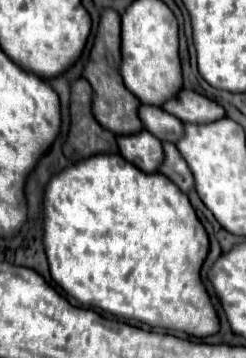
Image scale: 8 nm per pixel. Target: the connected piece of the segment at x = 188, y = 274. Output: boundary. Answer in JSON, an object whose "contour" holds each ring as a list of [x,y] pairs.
{"contour":[[[95,154],[91,158],[77,162],[77,166],[69,166],[69,168],[61,170],[57,176],[53,176],[49,180],[49,184],[45,188],[45,196],[43,196],[43,246],[45,246],[51,278],[83,306],[93,306],[93,308],[99,308],[99,310],[109,312],[113,316],[145,322],[155,328],[179,330],[179,332],[185,332],[185,334],[197,336],[197,338],[211,336],[219,330],[219,318],[213,310],[207,290],[203,288],[203,284],[199,280],[199,268],[201,268],[201,264],[207,256],[207,250],[209,250],[207,232],[205,232],[203,224],[199,222],[199,218],[195,216],[195,210],[191,208],[187,194],[183,194],[173,182],[167,182],[167,178],[163,178],[163,174],[159,174],[159,172],[147,174],[143,170],[137,170],[121,154]]]}

